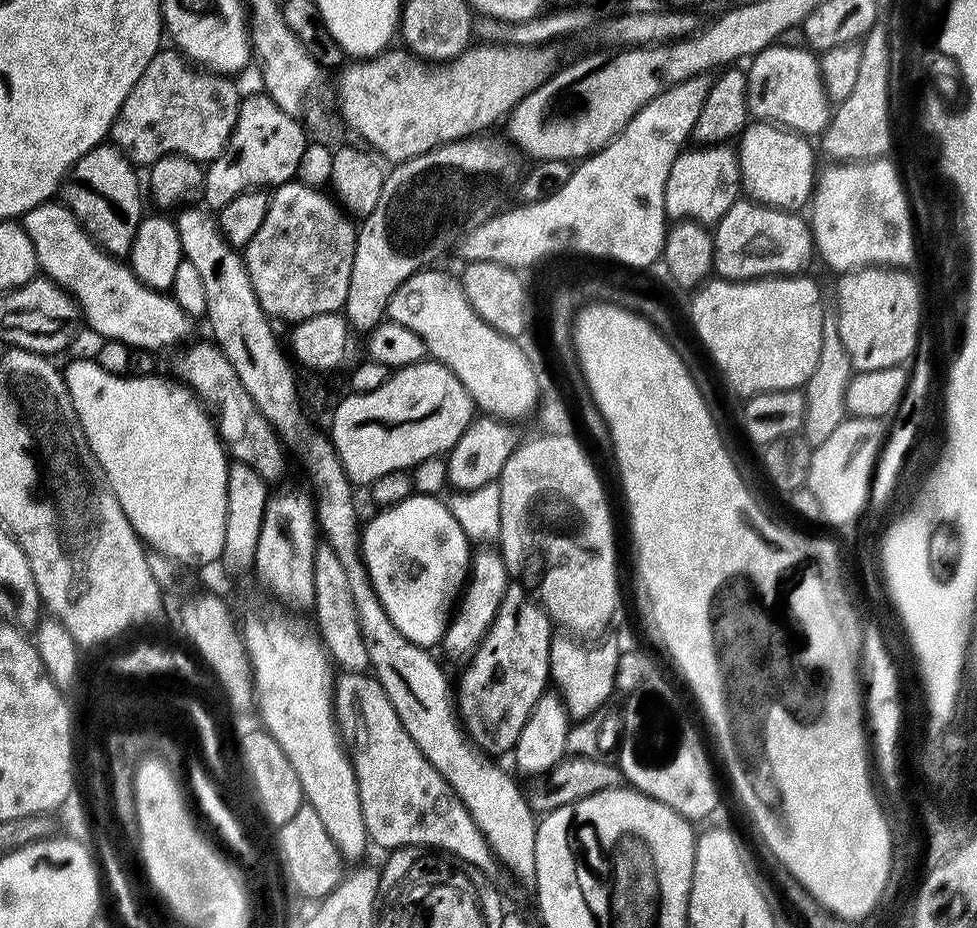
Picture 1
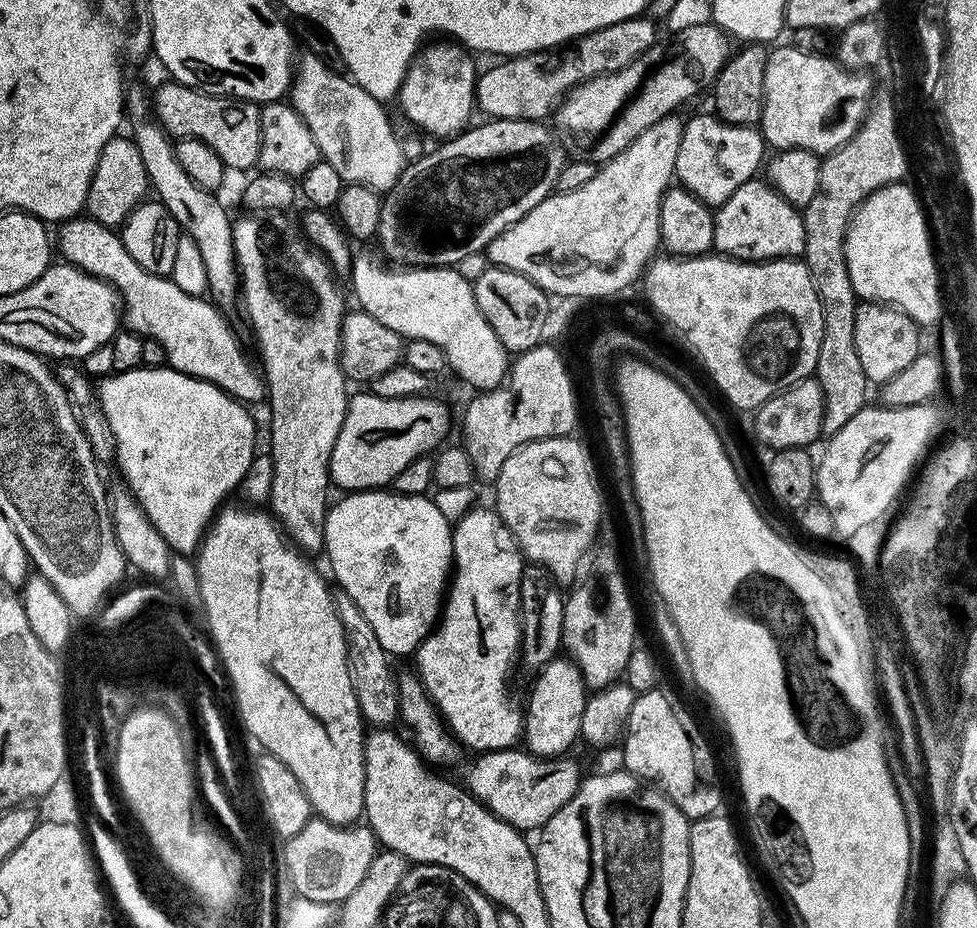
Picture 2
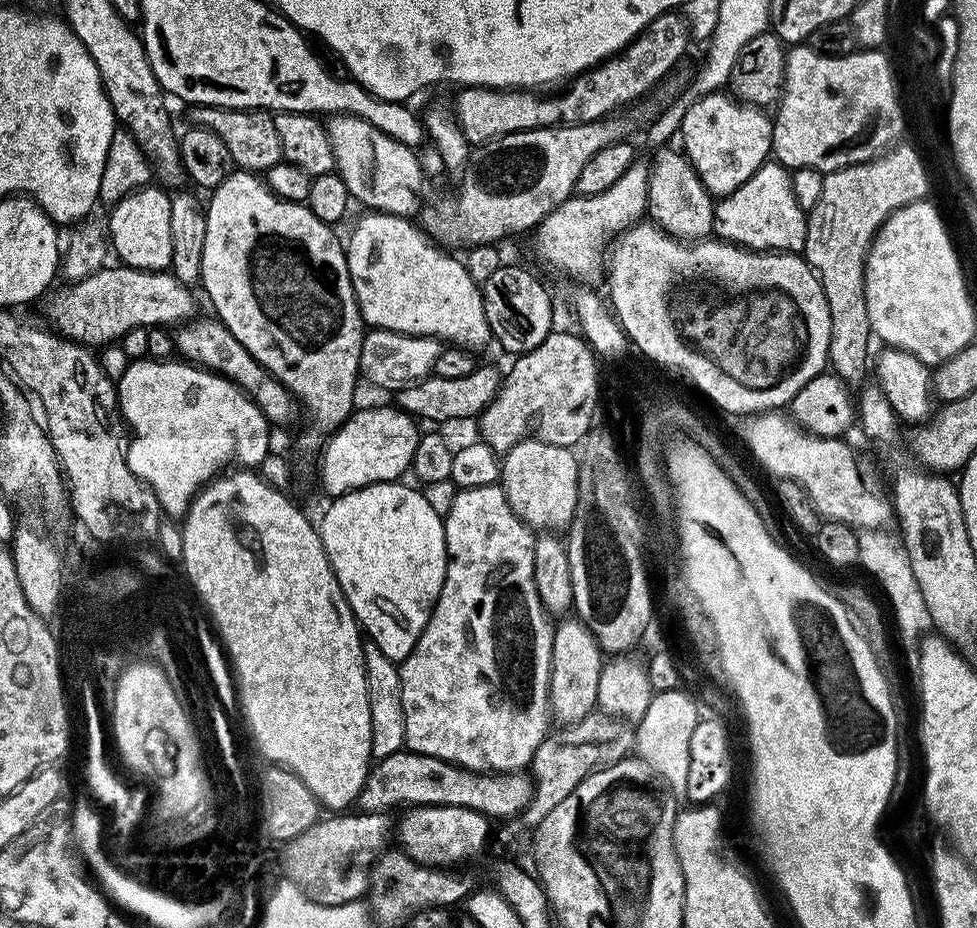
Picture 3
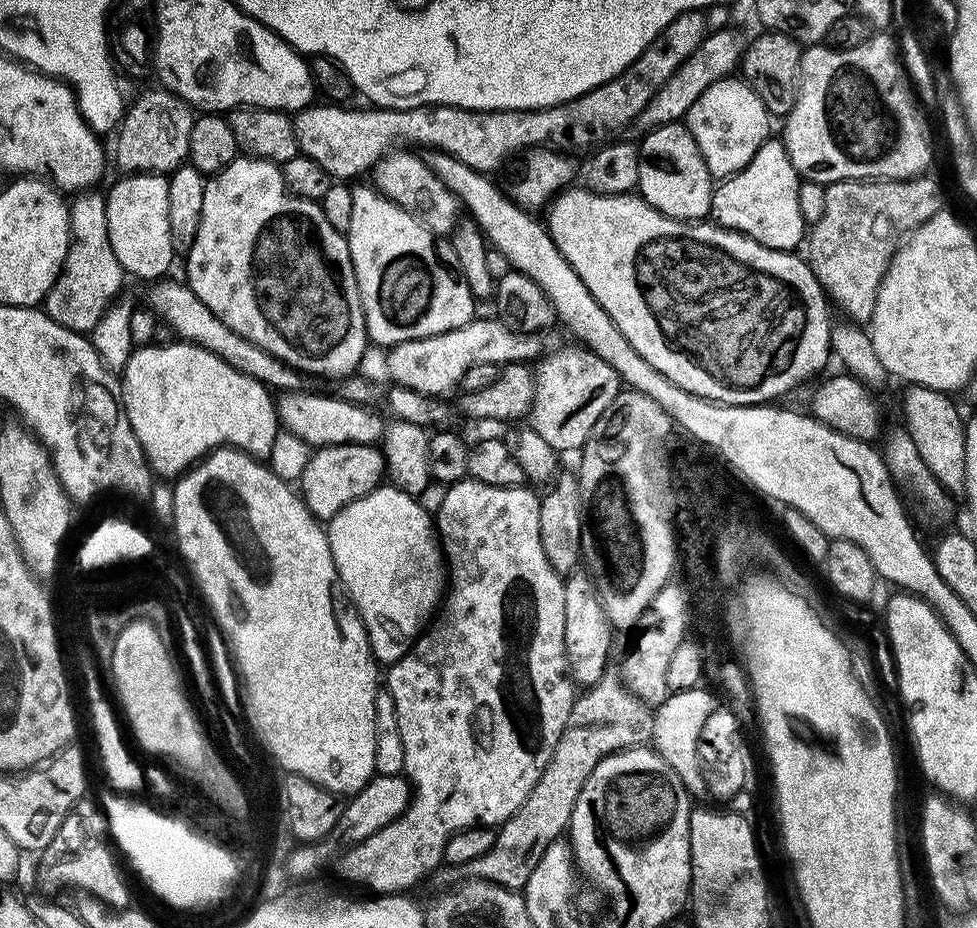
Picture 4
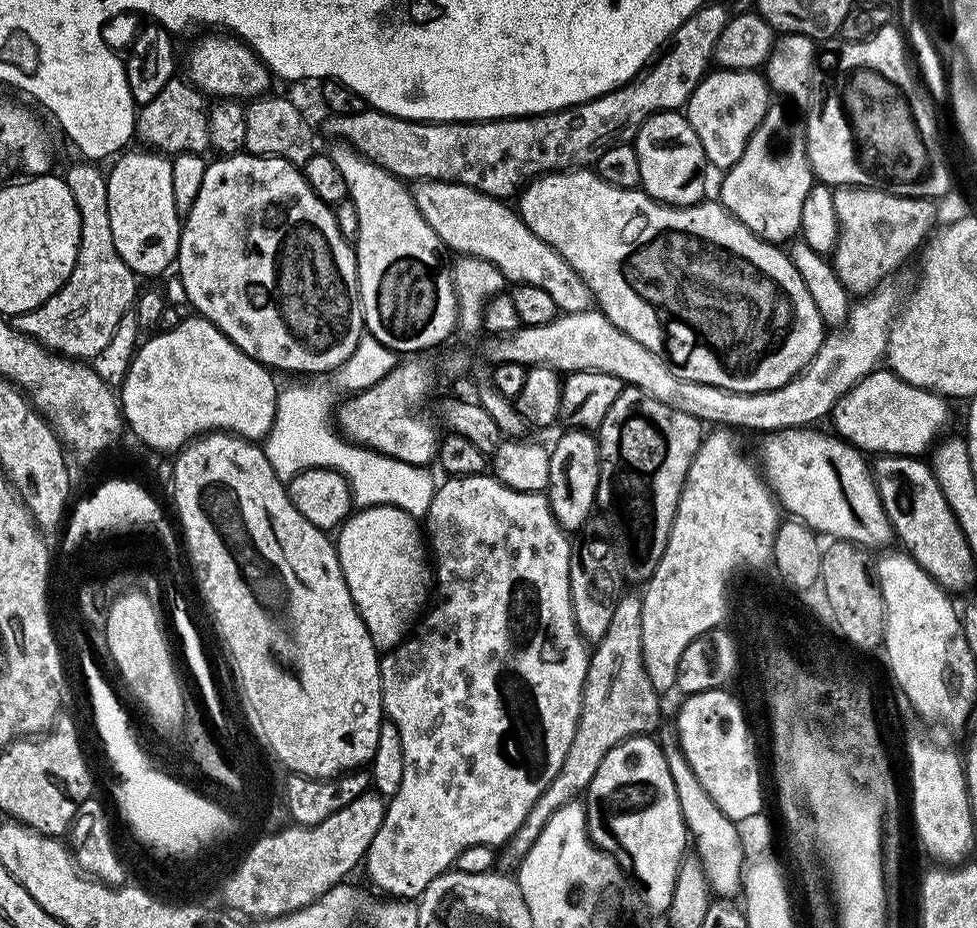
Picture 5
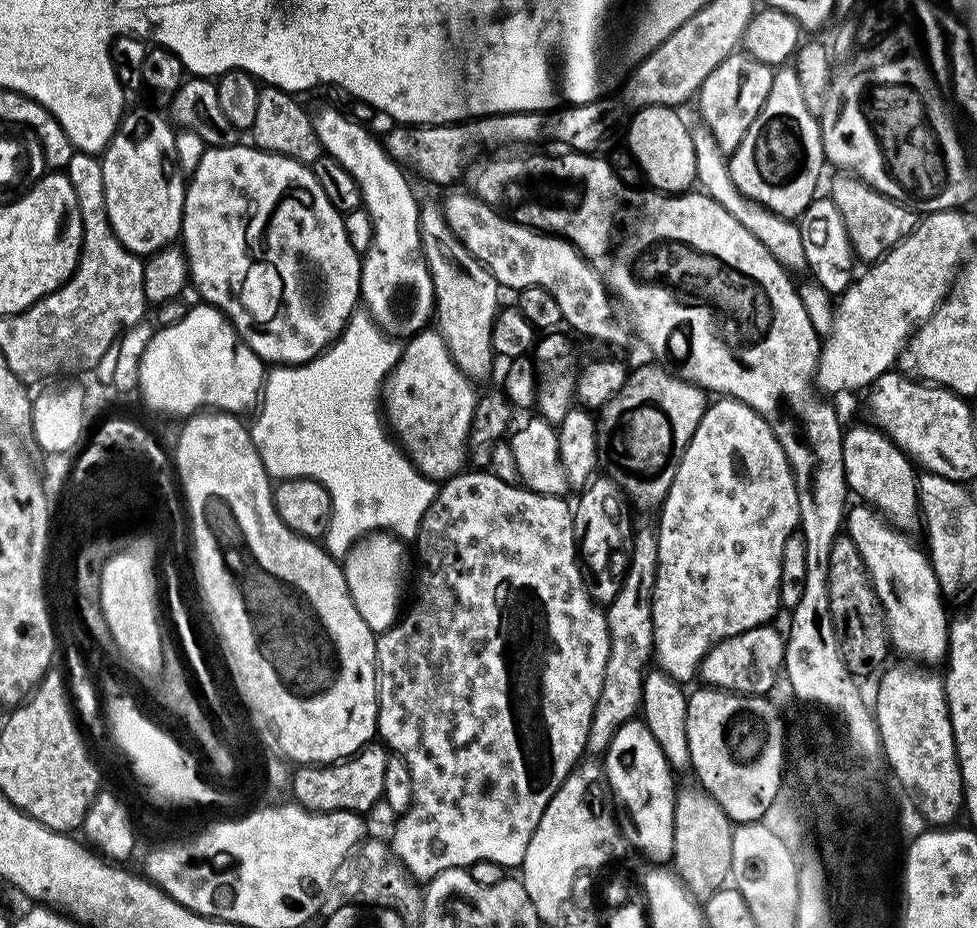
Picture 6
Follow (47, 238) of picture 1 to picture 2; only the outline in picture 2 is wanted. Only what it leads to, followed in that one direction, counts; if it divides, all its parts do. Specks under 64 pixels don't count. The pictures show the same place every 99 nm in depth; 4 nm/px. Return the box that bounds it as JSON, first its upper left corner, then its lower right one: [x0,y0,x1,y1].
[60,218,266,406]

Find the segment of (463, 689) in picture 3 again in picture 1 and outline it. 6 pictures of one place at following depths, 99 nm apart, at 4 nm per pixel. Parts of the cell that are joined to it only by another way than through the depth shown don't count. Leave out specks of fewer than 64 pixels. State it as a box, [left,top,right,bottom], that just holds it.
[442,551,509,661]

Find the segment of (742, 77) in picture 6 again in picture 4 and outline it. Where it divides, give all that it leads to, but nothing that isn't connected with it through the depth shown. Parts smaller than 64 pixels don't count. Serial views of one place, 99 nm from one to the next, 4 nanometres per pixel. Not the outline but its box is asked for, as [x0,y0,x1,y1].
[686,78,770,181]

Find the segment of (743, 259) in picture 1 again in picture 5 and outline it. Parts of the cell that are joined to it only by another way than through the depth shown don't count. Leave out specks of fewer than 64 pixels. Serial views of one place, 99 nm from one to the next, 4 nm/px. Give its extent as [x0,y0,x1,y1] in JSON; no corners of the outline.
[718,103,814,246]

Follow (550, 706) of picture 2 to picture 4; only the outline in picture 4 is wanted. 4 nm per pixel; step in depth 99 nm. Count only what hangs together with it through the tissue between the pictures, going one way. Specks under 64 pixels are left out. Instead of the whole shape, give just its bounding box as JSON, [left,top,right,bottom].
[564,575,614,686]

